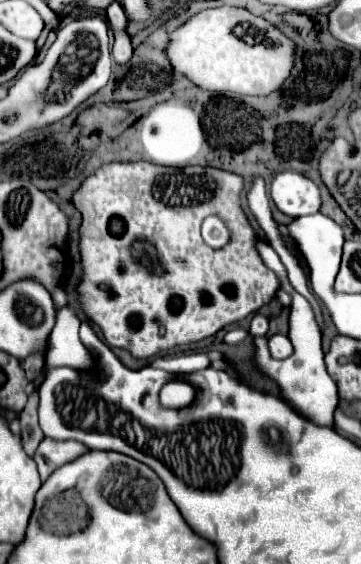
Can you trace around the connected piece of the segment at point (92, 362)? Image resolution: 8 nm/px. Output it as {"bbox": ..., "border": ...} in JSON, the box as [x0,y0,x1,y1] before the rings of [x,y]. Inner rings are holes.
{"bbox":[46,306,96,372],"border":[[[62,306],[58,310],[58,320],[56,320],[56,326],[48,340],[46,364],[68,366],[78,372],[96,370],[96,358],[80,342],[78,326],[80,326],[80,320],[78,320],[76,312],[68,306]]]}

